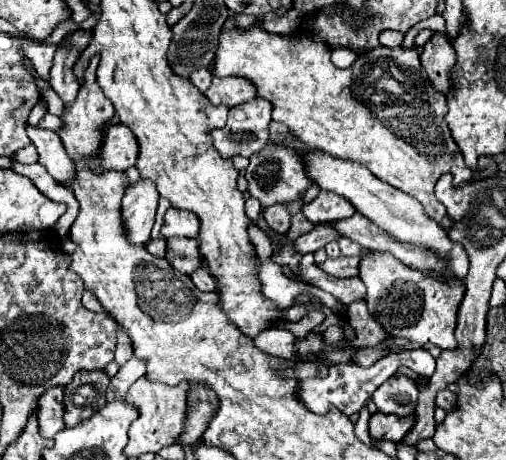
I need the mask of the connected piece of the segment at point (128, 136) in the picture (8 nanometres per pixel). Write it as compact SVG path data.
M117 123L105 129L105 143L101 147L101 153L89 161L89 167L95 173L107 169L125 171L135 165L137 157L139 157L139 143L133 131L129 131L127 125Z

